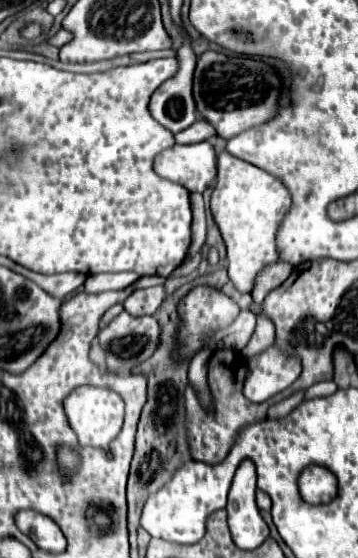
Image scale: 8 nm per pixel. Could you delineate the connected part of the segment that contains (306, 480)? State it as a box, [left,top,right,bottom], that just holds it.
[298,465,338,505]

